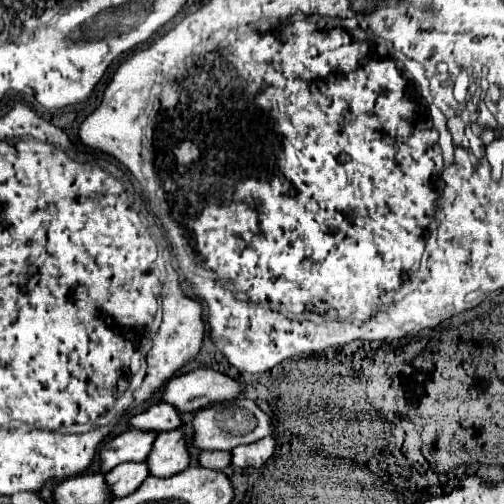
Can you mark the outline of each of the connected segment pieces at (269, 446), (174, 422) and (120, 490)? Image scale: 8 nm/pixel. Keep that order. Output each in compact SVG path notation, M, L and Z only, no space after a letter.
M266 436L254 444L246 444L246 446L238 446L234 448L230 454L230 464L236 468L260 468L274 452L276 440L272 436Z
M154 404L142 414L136 414L128 422L130 428L142 432L166 432L176 430L180 426L180 414L170 404Z
M124 462L120 466L116 466L114 470L110 470L104 478L106 478L106 486L110 490L112 498L122 498L132 494L148 476L148 468L140 462Z

